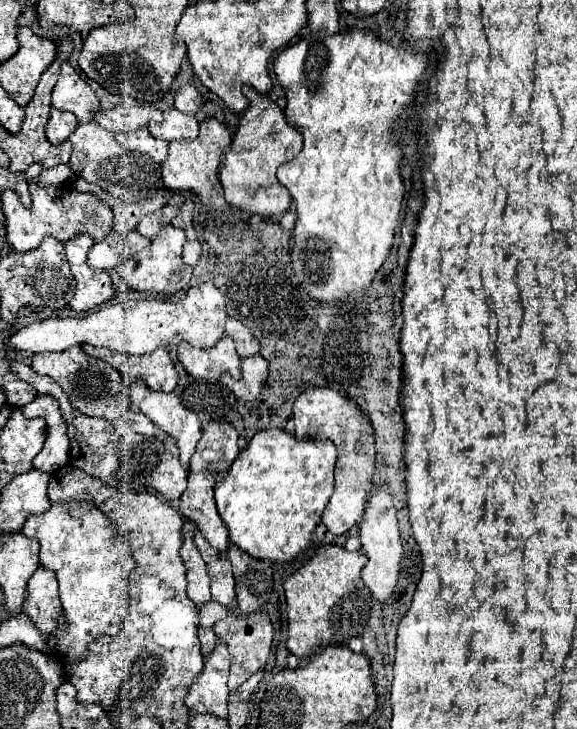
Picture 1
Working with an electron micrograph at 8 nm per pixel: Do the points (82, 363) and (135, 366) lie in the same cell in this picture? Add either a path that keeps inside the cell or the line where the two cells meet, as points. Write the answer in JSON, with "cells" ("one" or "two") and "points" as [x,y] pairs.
{"cells":"two","points":[[82,346],[83,351],[87,355],[110,363],[119,371],[125,383],[129,385]]}

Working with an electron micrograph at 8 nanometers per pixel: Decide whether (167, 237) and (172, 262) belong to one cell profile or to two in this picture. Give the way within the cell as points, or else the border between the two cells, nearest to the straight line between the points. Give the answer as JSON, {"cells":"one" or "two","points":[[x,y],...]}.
{"cells":"one","points":[[164,262]]}

